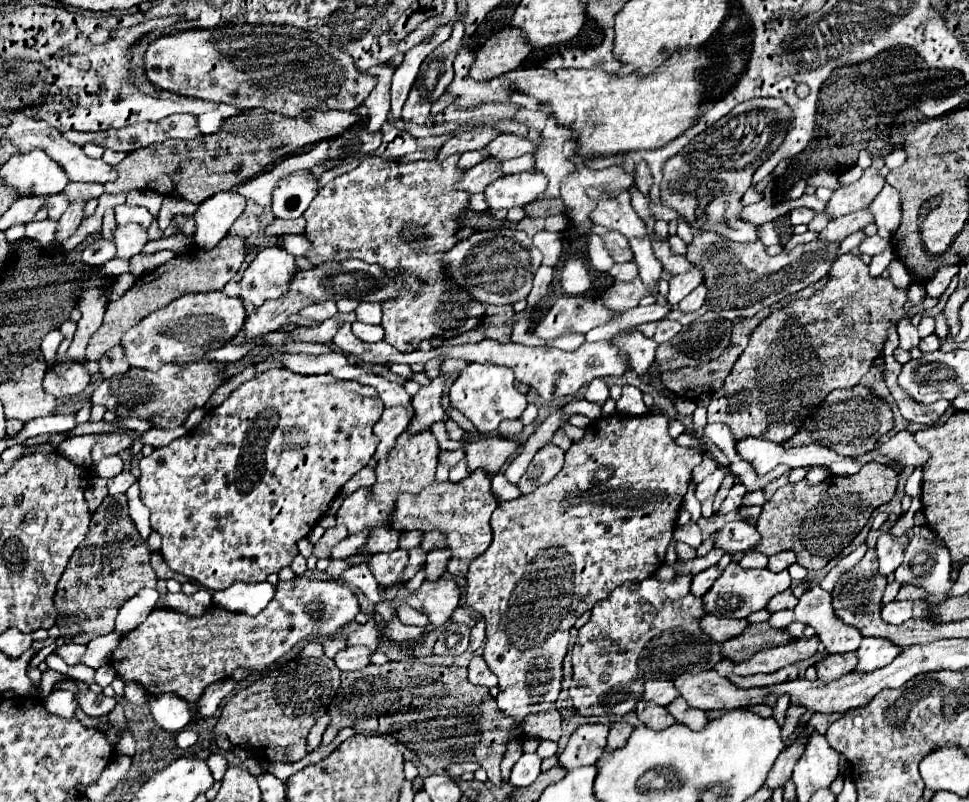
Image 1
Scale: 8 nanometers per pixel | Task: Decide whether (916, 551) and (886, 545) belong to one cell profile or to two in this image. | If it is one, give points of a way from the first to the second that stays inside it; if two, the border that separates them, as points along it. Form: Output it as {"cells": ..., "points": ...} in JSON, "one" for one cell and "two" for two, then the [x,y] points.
{"cells":"two","points":[[894,573],[895,570],[899,568],[899,566],[903,563],[905,550],[907,549],[907,546],[910,542]]}

